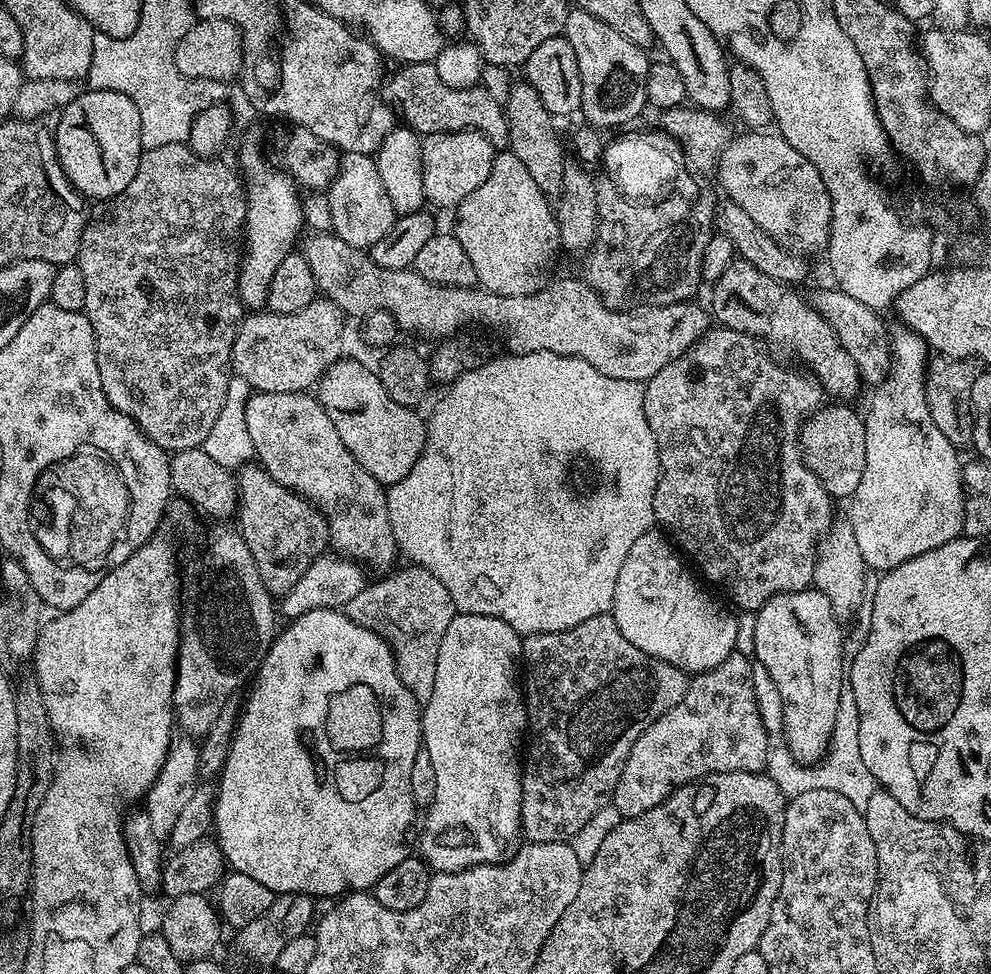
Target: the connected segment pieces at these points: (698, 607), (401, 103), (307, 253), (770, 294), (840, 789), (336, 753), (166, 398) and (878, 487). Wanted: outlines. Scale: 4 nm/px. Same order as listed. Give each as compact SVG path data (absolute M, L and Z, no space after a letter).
M653 530L642 534L642 538L638 538L638 542L630 546L626 562L622 562L622 571L618 574L618 586L614 586L614 602L610 615L614 618L614 622L618 622L622 638L626 638L626 642L634 642L638 650L670 666L681 668L686 674L705 672L726 662L726 658L737 651L738 620L735 615L732 617L714 597L707 596L700 589L701 581L699 579L696 581L684 569L684 564L676 557L675 551L677 552L677 549L663 531Z
M432 62L426 64L405 64L397 67L397 72L386 80L386 100L398 113L405 125L413 132L424 136L439 132L461 132L470 130L480 132L500 150L508 143L508 119L504 113L504 105L495 100L483 86L466 89L454 89L444 86L438 78L438 70Z
M314 232L305 235L302 240L302 255L310 264L314 273L317 289L327 299L333 300L341 312L349 317L363 318L369 312L386 310L394 314L397 329L417 332L420 336L436 336L443 338L463 333L467 324L476 328L489 328L504 339L509 353L521 356L531 352L553 352L559 356L573 356L579 360L590 362L598 374L606 374L606 378L647 382L662 370L662 366L670 366L680 356L687 356L693 347L704 338L710 328L710 316L696 305L696 302L642 308L639 310L621 310L606 304L583 278L576 280L553 279L547 286L536 293L522 297L504 297L490 293L484 288L447 288L423 280L411 267L402 269L384 269L376 265L369 253L362 248L355 248L332 232Z
M739 258L726 266L722 278L715 280L711 288L710 312L717 325L732 328L736 332L747 332L769 345L781 344L789 348L805 364L801 365L824 387L825 393L837 401L852 402L859 394L862 389L860 367L854 358L850 358L846 346L842 346L834 326L822 318L807 295L804 297L796 292L800 290L793 285L770 278L770 274Z
M842 688L844 704L838 702L838 714L834 718L832 741L828 743L828 752L818 764L802 765L795 760L787 747L773 747L768 754L766 774L782 790L785 798L798 794L806 794L806 790L821 788L834 790L834 794L842 794L842 798L850 798L854 806L861 810L870 802L871 795L878 790L876 779L866 770L866 762L862 762L862 750L858 750L858 702L854 702L854 690Z
M335 608L310 610L306 614L295 617L289 624L292 625L290 625L285 632L283 629L283 631L277 635L276 639L272 641L272 644L268 647L268 652L264 655L264 660L256 670L255 677L251 681L250 687L247 689L247 692L249 691L248 700L246 696L240 710L240 718L236 721L236 733L232 739L232 744L223 757L223 759L225 759L224 766L222 765L219 769L220 778L216 784L214 839L216 843L220 845L227 867L231 869L231 871L250 874L250 878L262 882L262 886L270 886L272 892L277 894L281 892L304 892L313 898L321 898L320 896L336 896L332 898L340 898L345 894L375 889L376 884L382 878L382 874L387 874L389 870L394 870L394 866L398 866L398 862L402 862L404 857L409 855L408 831L412 828L412 815L418 812L418 806L413 802L411 796L410 774L413 773L414 758L418 758L418 754L422 750L422 737L420 734L422 704L421 701L414 698L414 694L410 694L410 690L402 682L402 678L396 669L396 659L392 653L392 647L390 647L381 636L374 634L374 630L366 630L366 626L358 626L358 622L354 622L351 618L344 615L343 611Z
M187 143L154 146L141 151L138 174L122 194L101 200L96 209L88 212L88 224L82 234L78 263L82 278L86 278L86 306L83 313L94 330L98 370L102 378L104 393L122 414L126 414L145 434L169 454L199 448L206 442L206 434L214 427L222 402L226 402L228 379L234 375L232 370L232 347L236 329L240 327L246 309L240 301L239 278L242 257L242 233L248 198L245 185L223 164L220 158L199 156Z
M900 326L891 333L892 361L888 373L882 383L875 385L872 401L868 404L868 412L864 416L866 426L866 470L862 470L862 482L858 482L858 490L850 497L852 504L852 533L858 538L858 550L862 554L865 565L869 569L877 568L877 573L889 572L894 566L906 562L910 558L918 558L918 554L926 554L926 550L934 550L946 542L957 539L964 531L964 481L962 479L962 459L958 453L957 445L950 443L946 434L934 426L934 418L930 418L930 406L926 406L926 390L924 389L924 374L930 359L930 349L922 337L914 334L910 329Z

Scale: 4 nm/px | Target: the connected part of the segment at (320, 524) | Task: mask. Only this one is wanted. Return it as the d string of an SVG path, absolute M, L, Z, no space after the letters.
M259 463L243 465L236 482L239 488L240 537L246 546L250 546L250 554L254 554L254 562L266 590L273 597L283 598L296 585L298 578L306 574L316 557L325 555L330 544L326 518L307 498L274 482L274 478L270 478L268 471Z

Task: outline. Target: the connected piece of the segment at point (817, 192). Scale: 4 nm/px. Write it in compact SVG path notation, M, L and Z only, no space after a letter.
M777 133L743 134L744 136L729 141L716 167L716 175L718 174L721 186L729 195L729 201L740 206L758 226L762 227L762 230L766 230L768 236L772 236L791 251L806 256L818 251L821 253L828 245L832 207L825 183L822 182L818 170L814 169L814 164L808 158L798 154L798 150Z

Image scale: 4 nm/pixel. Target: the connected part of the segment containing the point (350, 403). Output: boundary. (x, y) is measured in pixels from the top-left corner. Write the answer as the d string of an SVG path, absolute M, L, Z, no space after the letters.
M335 360L318 381L318 399L330 414L338 438L346 442L346 450L376 481L385 486L402 482L424 452L428 425L419 411L398 406L382 386L379 375L360 360Z

